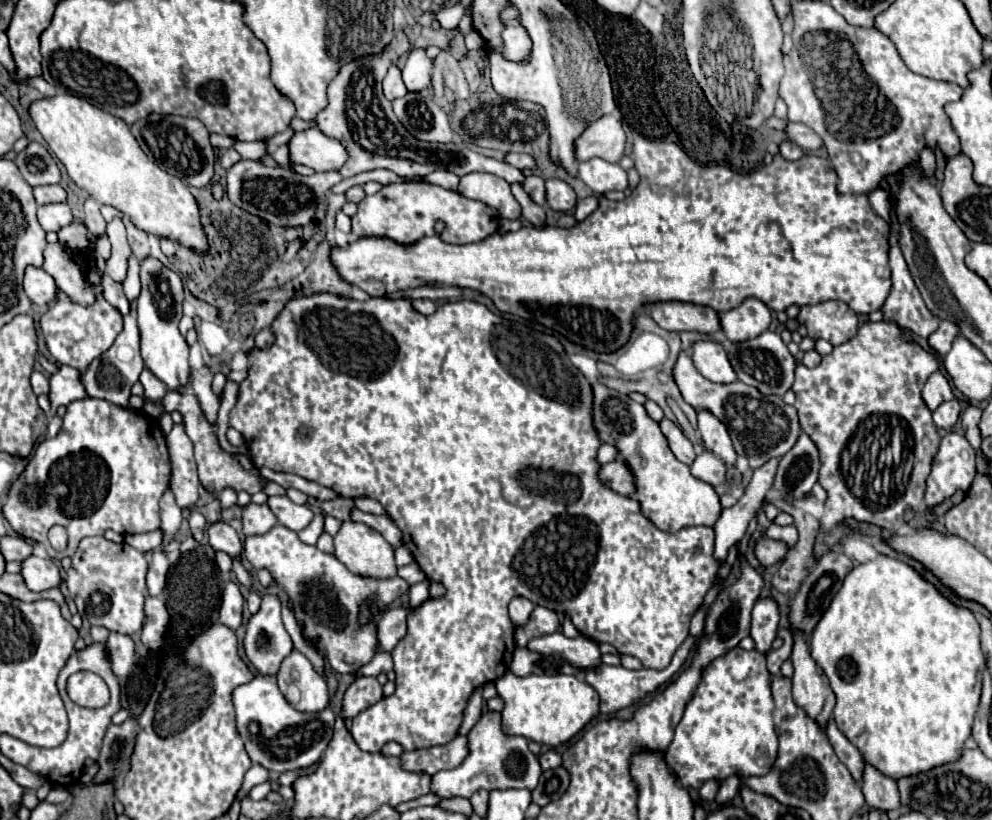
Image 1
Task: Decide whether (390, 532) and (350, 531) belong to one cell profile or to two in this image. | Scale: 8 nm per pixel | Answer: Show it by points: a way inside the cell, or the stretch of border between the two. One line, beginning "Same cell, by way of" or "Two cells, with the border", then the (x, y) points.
Two cells, with the border (350, 519), (353, 522), (366, 524), (369, 528), (379, 532), (394, 549)

